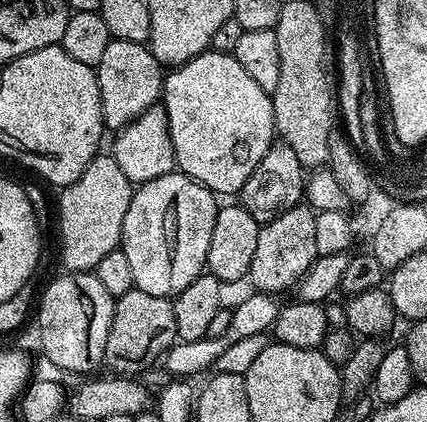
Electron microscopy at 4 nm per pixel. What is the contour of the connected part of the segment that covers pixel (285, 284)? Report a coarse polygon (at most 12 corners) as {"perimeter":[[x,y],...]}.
{"perimeter":[[302,203],[264,222],[248,280],[298,286],[319,254],[317,213]]}

